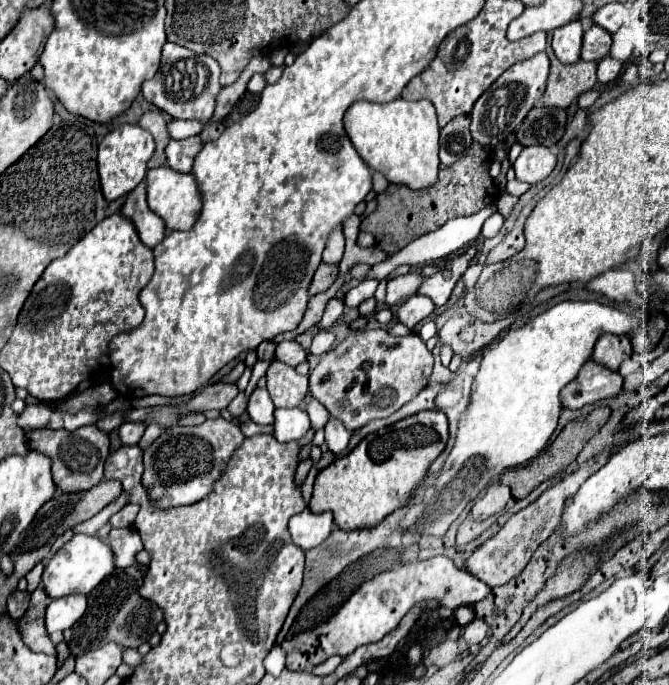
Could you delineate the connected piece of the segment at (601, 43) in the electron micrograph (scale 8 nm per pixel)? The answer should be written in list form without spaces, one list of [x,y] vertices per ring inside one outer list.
[[[593,25],[585,35],[583,35],[583,49],[581,57],[585,61],[601,61],[603,57],[609,55],[609,49],[613,45],[613,37],[605,33],[605,29]]]

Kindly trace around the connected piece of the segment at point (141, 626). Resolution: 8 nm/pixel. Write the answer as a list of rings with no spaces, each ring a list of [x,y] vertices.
[[[127,567],[127,569],[115,569],[105,581],[101,581],[89,593],[89,603],[85,611],[87,615],[65,631],[65,643],[69,645],[75,657],[91,649],[97,649],[109,641],[115,641],[125,647],[139,647],[141,643],[147,643],[151,639],[157,625],[163,621],[163,611],[155,603],[139,595],[141,585],[143,585],[143,571],[139,567]]]

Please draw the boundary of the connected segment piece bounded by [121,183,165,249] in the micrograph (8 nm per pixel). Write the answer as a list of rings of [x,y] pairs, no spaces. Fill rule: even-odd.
[[[145,183],[137,185],[137,189],[133,189],[127,195],[127,201],[121,209],[121,213],[125,217],[129,217],[141,237],[141,241],[147,247],[155,247],[161,243],[161,239],[165,237],[165,221],[161,217],[157,217],[149,207],[147,207],[147,199],[145,199]]]

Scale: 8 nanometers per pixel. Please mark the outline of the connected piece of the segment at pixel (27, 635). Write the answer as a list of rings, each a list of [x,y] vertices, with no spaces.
[[[37,587],[31,593],[31,605],[27,609],[27,613],[21,619],[21,635],[23,641],[33,649],[33,651],[41,651],[45,655],[55,655],[57,649],[49,637],[49,633],[45,633],[45,609],[49,603],[49,595],[43,593],[41,587]]]

